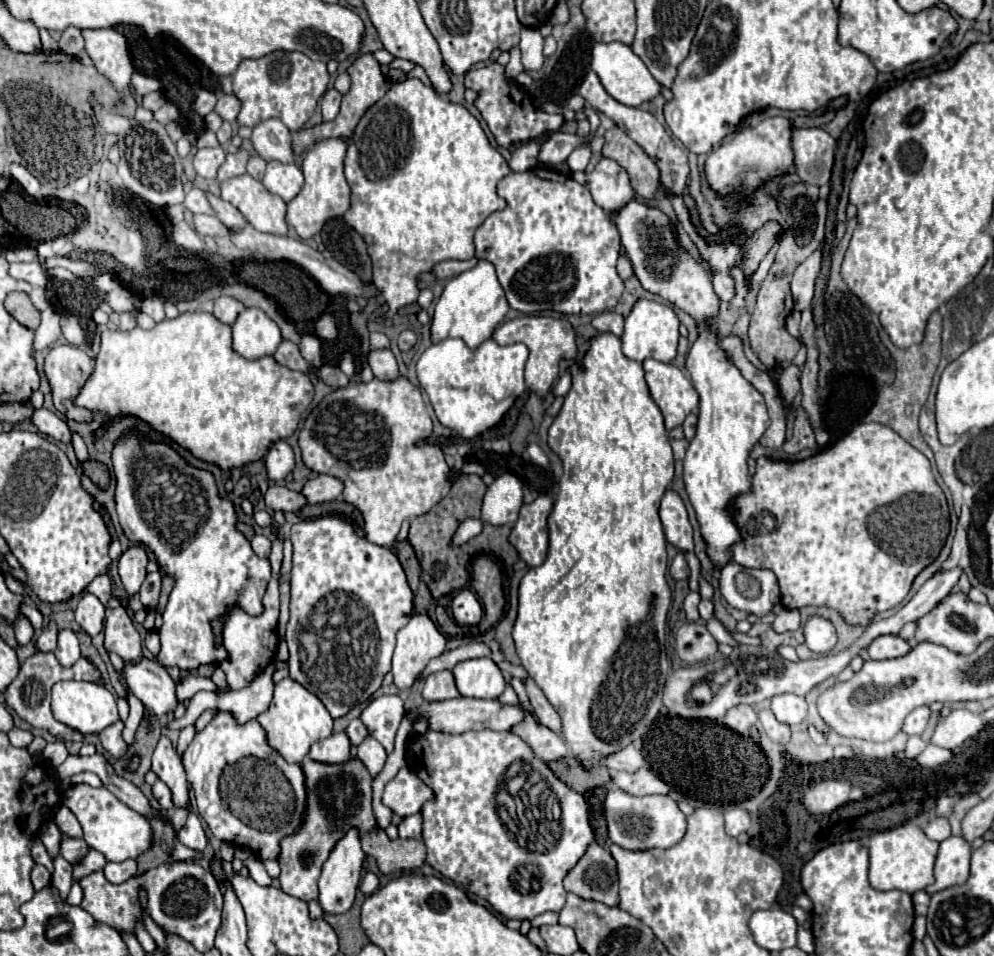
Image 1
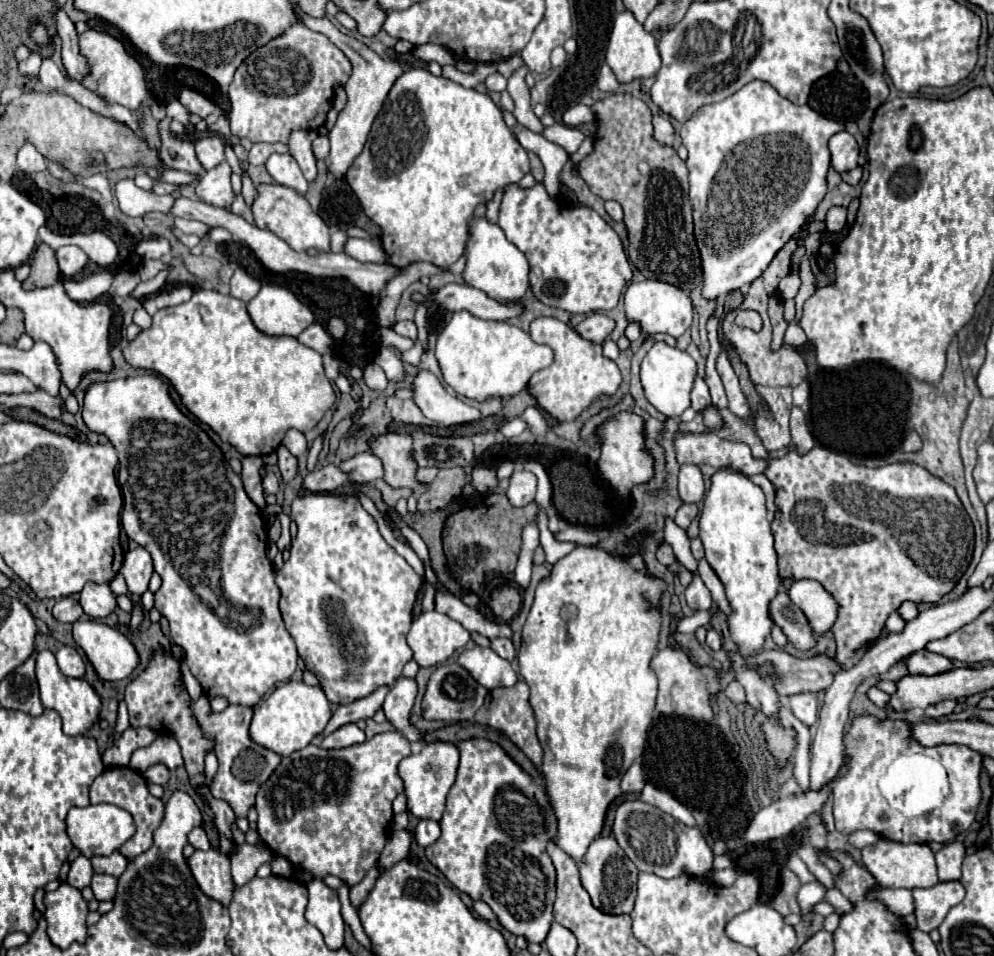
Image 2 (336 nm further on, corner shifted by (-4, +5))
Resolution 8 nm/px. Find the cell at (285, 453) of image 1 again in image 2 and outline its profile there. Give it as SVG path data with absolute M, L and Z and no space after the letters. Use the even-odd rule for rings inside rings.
M290 429L282 441L282 445L296 457L300 457L302 453L306 453L308 449L308 443L306 443L306 437L298 431L298 429Z

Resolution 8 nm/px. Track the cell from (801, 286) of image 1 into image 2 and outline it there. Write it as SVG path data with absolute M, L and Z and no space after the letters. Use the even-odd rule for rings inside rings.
M832 207L826 215L826 229L828 231L840 231L846 225L846 207Z

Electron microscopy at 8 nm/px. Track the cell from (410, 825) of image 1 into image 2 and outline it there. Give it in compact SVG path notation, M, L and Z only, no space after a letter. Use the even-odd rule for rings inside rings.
M430 819L420 821L418 827L416 827L414 837L416 837L418 845L422 845L422 847L432 845L440 837L440 825L438 825L438 821L430 821Z

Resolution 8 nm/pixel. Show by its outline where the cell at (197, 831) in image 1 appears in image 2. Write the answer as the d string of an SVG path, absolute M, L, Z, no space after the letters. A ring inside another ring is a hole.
M196 827L190 835L188 835L188 841L194 845L194 849L202 849L202 851L208 851L210 849L210 841L204 833L202 827Z

